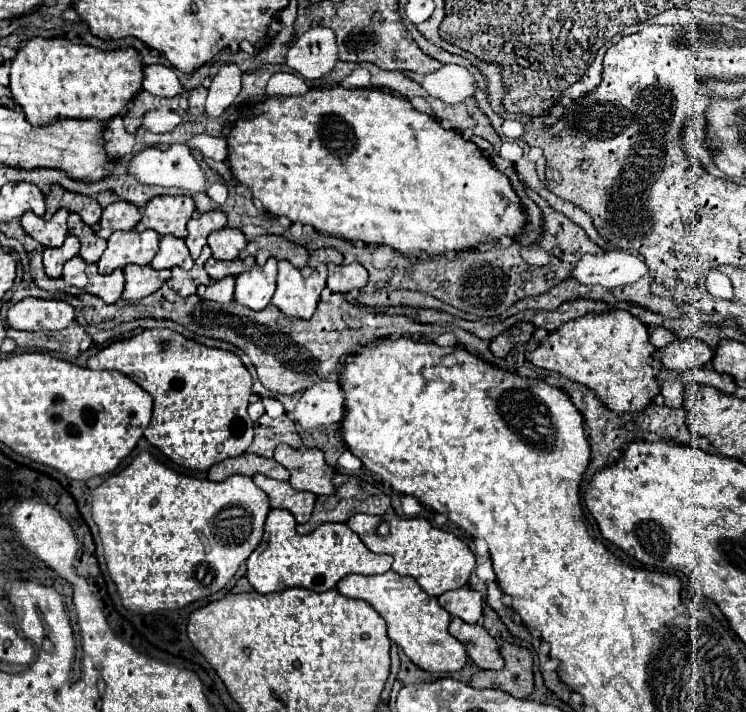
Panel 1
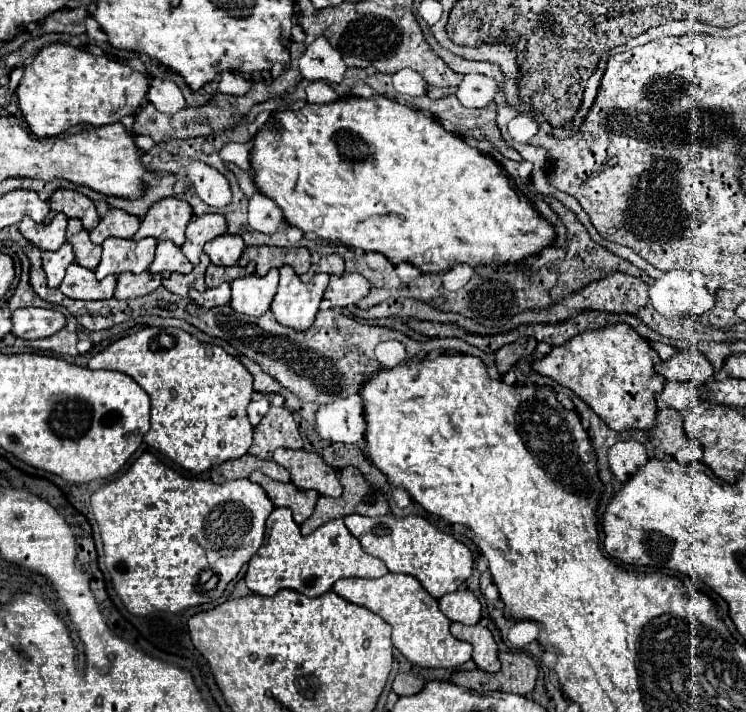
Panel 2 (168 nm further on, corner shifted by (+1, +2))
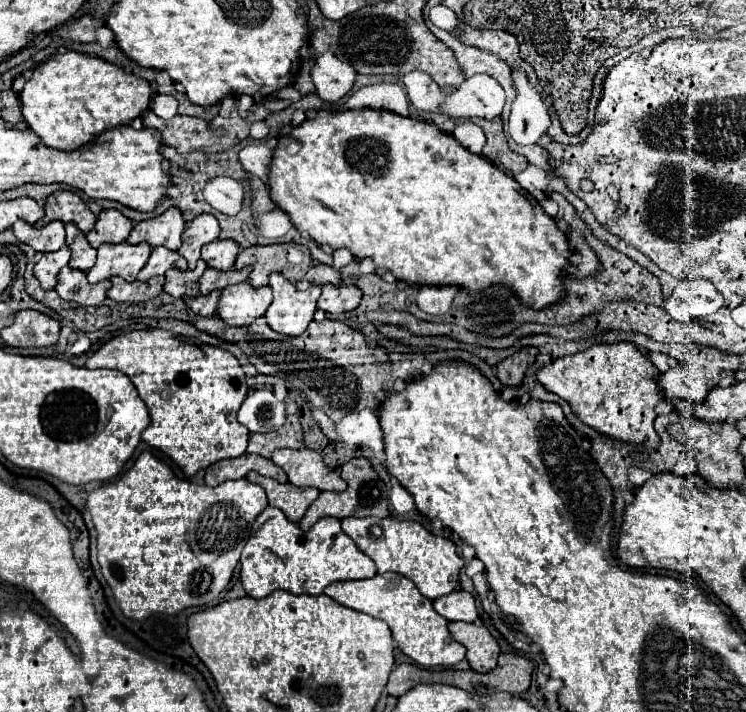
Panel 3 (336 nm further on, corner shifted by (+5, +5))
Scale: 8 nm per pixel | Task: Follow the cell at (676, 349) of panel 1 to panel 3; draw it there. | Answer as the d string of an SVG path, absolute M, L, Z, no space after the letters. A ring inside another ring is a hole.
M672 362L670 370L662 372L656 380L664 390L666 398L684 398L688 402L704 402L710 390L706 384L704 372L692 364Z

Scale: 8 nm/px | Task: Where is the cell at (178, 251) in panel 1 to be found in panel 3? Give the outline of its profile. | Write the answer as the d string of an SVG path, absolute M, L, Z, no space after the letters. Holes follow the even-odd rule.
M154 248L152 254L150 254L150 260L148 264L140 270L138 274L138 280L148 280L156 274L164 274L166 270L170 268L180 268L180 270L186 270L188 264L186 264L186 258L180 256L176 250L168 250L168 248Z

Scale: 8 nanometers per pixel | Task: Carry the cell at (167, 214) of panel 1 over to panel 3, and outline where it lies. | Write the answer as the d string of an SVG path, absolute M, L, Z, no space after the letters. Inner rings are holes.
M170 206L164 214L138 222L128 236L128 242L130 244L148 242L150 246L166 246L170 250L178 250L182 244L180 242L182 230L184 230L182 212L178 212L178 208L174 208L174 206Z

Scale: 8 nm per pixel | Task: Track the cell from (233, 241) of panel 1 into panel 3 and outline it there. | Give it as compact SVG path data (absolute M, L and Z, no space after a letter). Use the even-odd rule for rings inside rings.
M214 240L206 246L202 246L202 260L206 260L206 264L210 268L230 270L236 262L238 252L240 252L240 248L232 240Z

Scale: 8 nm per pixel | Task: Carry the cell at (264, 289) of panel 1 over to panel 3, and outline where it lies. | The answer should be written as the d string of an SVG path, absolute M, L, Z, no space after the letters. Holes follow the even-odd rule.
M248 282L234 284L222 290L218 302L218 316L230 326L246 326L266 312L272 302L272 288L254 288Z

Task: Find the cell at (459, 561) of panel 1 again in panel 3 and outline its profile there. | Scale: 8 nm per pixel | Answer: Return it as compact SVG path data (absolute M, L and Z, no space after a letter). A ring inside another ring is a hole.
M392 516L386 518L344 518L342 530L354 540L354 544L376 562L378 574L398 572L410 578L422 596L436 600L444 594L450 594L458 586L458 574L464 566L464 560L458 556L454 542L442 536L430 534L422 524L414 520L398 520Z

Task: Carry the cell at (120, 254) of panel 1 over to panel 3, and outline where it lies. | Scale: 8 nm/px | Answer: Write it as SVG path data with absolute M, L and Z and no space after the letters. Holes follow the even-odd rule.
M128 242L102 244L98 248L96 264L92 266L92 270L88 270L88 280L94 284L104 278L122 276L124 280L134 282L140 268L148 262L150 252L152 252L152 246L146 242L140 242L136 246Z

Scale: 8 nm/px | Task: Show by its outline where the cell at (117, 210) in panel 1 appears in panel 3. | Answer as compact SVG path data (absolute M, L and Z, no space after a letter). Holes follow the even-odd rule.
M102 210L94 230L90 230L86 234L86 238L94 248L98 248L104 242L118 244L118 242L124 242L128 238L132 226L134 226L132 220L122 216L118 210Z

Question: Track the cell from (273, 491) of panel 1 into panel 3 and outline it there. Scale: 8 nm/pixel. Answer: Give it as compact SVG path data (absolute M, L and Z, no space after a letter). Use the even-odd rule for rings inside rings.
M250 472L246 476L250 482L256 482L260 484L266 494L268 494L268 502L270 506L276 506L276 508L282 508L282 512L294 522L298 524L302 520L302 516L306 514L308 506L316 500L316 496L320 494L318 488L300 488L300 486L294 486L290 482L286 484L280 484L276 482L274 478L264 478L260 476L258 472Z

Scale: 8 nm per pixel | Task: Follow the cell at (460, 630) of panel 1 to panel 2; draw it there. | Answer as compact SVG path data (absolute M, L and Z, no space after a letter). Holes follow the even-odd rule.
M452 623L450 625L450 633L460 639L466 641L474 647L474 663L488 673L496 673L500 669L500 661L498 661L498 645L492 637L492 633L482 627L482 625L462 625L462 623Z

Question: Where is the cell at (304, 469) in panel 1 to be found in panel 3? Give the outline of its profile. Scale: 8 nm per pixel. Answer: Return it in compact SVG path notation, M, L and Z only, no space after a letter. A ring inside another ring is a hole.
M280 448L280 450L274 450L272 462L278 464L288 474L288 480L294 486L314 486L314 488L332 490L332 492L346 490L346 482L340 478L340 474L328 468L322 456L314 450Z

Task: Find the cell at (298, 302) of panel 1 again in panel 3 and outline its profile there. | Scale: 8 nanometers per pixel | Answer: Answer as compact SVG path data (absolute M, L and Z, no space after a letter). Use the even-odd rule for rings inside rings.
M278 272L270 276L270 286L274 290L274 300L264 314L266 322L284 336L302 334L316 312L316 300L320 298L322 286L312 284L306 292L300 292Z

